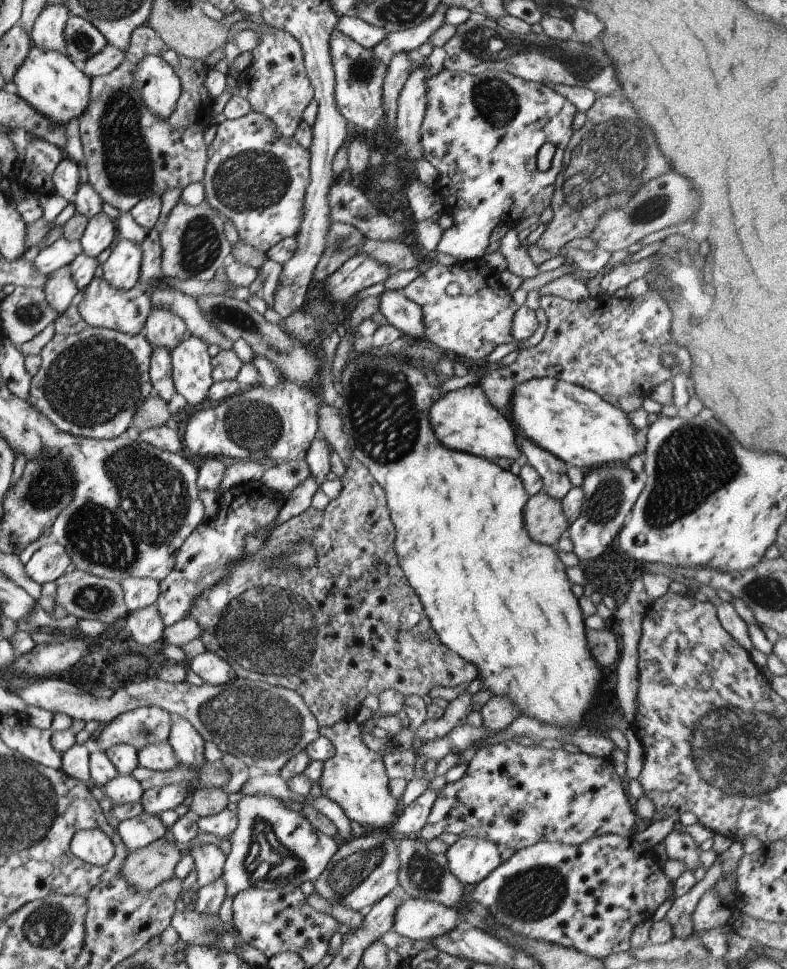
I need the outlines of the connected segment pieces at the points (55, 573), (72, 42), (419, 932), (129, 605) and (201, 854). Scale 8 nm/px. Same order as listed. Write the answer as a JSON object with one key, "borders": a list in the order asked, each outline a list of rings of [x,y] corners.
{"borders":[[[[51,539],[45,540],[24,565],[25,574],[40,585],[55,581],[70,568],[68,552]]],[[[69,15],[64,28],[65,55],[73,62],[83,62],[105,45],[105,37],[85,19]]],[[[409,897],[397,905],[391,930],[411,940],[429,941],[451,930],[458,918],[456,910],[437,901]]],[[[129,577],[119,582],[127,612],[139,610],[157,600],[159,589],[156,580]]],[[[195,843],[187,852],[194,860],[194,870],[197,872],[196,884],[203,886],[222,876],[222,868],[226,857],[217,845]]]]}

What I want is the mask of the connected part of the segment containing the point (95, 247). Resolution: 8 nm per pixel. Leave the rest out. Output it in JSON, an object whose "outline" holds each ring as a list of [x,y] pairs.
{"outline":[[[103,211],[97,213],[87,221],[79,240],[82,252],[90,257],[99,256],[105,248],[113,246],[115,231],[114,220]]]}

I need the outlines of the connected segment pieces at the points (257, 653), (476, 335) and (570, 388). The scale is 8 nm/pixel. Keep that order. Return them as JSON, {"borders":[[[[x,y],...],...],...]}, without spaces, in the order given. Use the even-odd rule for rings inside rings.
{"borders":[[[[349,454],[349,456],[345,464],[346,469],[340,479],[342,489],[337,498],[330,500],[324,509],[314,509],[309,506],[299,516],[295,516],[295,518],[291,517],[291,520],[285,521],[285,524],[281,523],[281,526],[273,528],[265,538],[267,542],[265,548],[256,554],[244,553],[244,556],[234,564],[224,579],[221,579],[211,588],[204,590],[194,600],[188,612],[188,616],[195,620],[201,627],[202,631],[199,639],[204,644],[205,649],[214,652],[219,658],[228,661],[229,666],[234,670],[235,676],[242,679],[249,679],[251,682],[263,681],[271,686],[277,685],[285,687],[287,690],[294,690],[298,695],[302,696],[304,703],[309,707],[319,727],[330,727],[340,720],[353,719],[356,716],[359,705],[361,705],[361,701],[367,694],[378,696],[385,689],[393,689],[398,690],[404,698],[407,695],[423,697],[427,695],[433,686],[446,686],[451,689],[459,686],[459,684],[469,684],[471,680],[478,676],[474,664],[465,662],[459,655],[450,651],[437,638],[435,631],[431,628],[419,597],[409,586],[404,572],[396,562],[396,556],[394,554],[394,526],[391,522],[388,508],[386,507],[384,490],[370,475],[368,468],[364,467],[364,464],[361,464],[353,455]],[[303,541],[309,543],[315,549],[316,554],[315,562],[312,567],[308,568],[308,573],[305,574],[305,577],[303,578],[301,576],[302,568],[291,567],[283,574],[282,579],[273,578],[270,575],[271,570],[266,566],[266,563],[274,557],[279,558],[282,554],[287,553],[291,548],[291,544],[297,545]]],[[[480,258],[456,262],[450,267],[437,263],[426,270],[421,269],[419,276],[404,289],[405,296],[421,309],[425,340],[437,346],[443,354],[453,352],[473,362],[483,360],[496,346],[515,342],[511,334],[511,323],[518,306],[511,301],[510,293],[500,283],[498,274]]],[[[535,377],[520,382],[512,388],[510,396],[510,418],[527,440],[545,449],[569,466],[577,466],[582,472],[601,465],[621,463],[639,453],[635,434],[636,428],[628,422],[626,413],[619,406],[613,406],[593,391],[565,380],[553,377]]]]}

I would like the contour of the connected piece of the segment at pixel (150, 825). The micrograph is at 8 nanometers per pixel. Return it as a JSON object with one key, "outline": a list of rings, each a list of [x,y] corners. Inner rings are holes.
{"outline":[[[141,812],[133,818],[120,821],[116,829],[126,849],[132,851],[161,838],[165,827],[157,815]]]}

